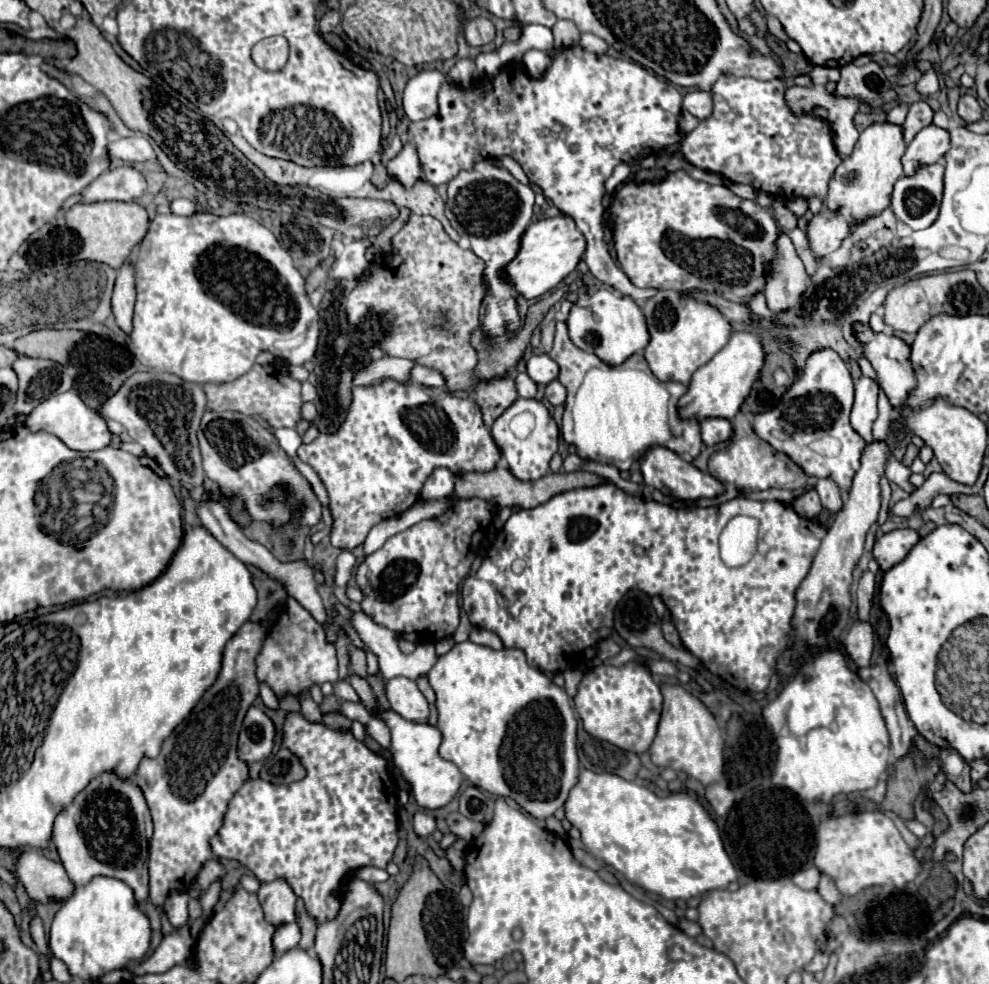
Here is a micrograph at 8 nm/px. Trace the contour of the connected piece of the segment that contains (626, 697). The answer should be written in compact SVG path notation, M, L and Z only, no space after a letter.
M632 662L622 668L598 666L586 672L578 684L578 692L572 702L584 730L590 736L616 744L618 748L642 754L650 748L656 736L662 712L662 694L660 686L652 680L652 674L642 664Z

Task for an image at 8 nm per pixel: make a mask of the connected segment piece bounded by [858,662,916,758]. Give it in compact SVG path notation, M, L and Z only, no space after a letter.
M880 662L876 666L862 668L858 676L872 688L880 704L880 710L882 710L882 716L886 720L890 740L892 740L892 754L896 758L904 756L904 752L910 752L912 748L912 738L916 736L916 728L904 710L900 690L896 682L892 680L886 664Z

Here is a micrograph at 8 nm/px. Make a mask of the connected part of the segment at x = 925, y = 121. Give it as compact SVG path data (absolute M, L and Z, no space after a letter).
M918 100L918 102L912 102L910 108L908 108L908 116L906 120L902 122L902 130L904 130L904 142L910 144L912 138L916 136L916 132L920 132L920 128L928 126L932 122L932 108L924 102L924 100Z

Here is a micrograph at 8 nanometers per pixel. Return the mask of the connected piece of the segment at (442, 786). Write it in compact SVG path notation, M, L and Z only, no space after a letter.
M350 674L350 676L346 676L346 682L352 684L352 688L356 690L356 694L360 696L360 704L368 710L368 714L374 716L374 718L384 720L386 726L390 728L390 734L392 734L390 754L392 754L394 766L410 782L416 802L422 808L428 808L428 810L436 810L436 808L446 806L458 794L460 784L462 784L462 774L460 774L460 770L452 762L442 760L438 756L438 746L442 742L440 730L436 726L432 726L432 724L420 724L420 722L406 720L406 718L402 718L394 710L382 710L380 704L378 704L378 698L372 692L372 688L370 688L370 684L368 684L366 678Z

